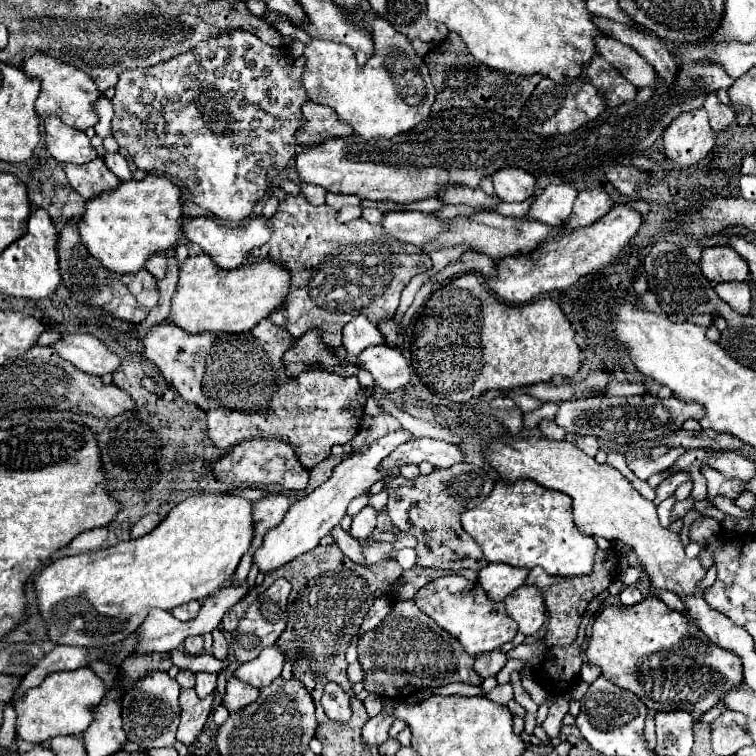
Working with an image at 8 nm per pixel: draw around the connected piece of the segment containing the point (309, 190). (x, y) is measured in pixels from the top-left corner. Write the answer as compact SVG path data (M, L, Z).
M300 184L302 188L302 194L304 198L314 204L314 206L322 206L324 204L324 196L326 196L326 190L320 190L318 186L310 186L310 184Z

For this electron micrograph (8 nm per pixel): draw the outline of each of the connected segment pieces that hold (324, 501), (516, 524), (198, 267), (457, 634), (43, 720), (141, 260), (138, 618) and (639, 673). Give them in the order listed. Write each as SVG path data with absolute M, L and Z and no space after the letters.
M398 430L398 432L392 432L392 434L386 434L384 438L376 440L366 452L356 452L348 458L344 458L336 468L334 468L334 474L330 476L330 480L326 480L324 484L320 484L314 492L310 492L308 496L304 496L298 504L294 504L292 510L288 510L288 514L284 516L284 520L268 530L264 534L264 540L262 540L262 546L254 552L252 556L252 564L256 564L260 568L260 572L268 574L284 564L288 564L290 560L294 560L296 556L304 554L304 552L310 552L314 550L320 540L324 536L328 536L332 532L334 526L340 524L340 520L344 518L346 514L346 508L348 504L360 496L360 494L366 494L370 490L370 486L374 482L378 482L384 474L378 472L378 464L394 450L398 448L400 444L412 440L412 434L408 430Z
M498 480L490 496L462 514L462 528L482 546L488 562L504 562L532 570L542 566L550 576L574 578L592 572L596 540L584 536L572 520L570 496L544 488L532 480L506 484Z
M206 254L188 258L180 268L176 294L172 296L170 320L186 332L248 332L260 320L280 310L290 288L288 268L276 260L262 258L238 270L224 270Z
M456 574L436 578L422 586L414 596L414 604L426 616L430 616L440 628L452 634L470 656L476 652L492 652L502 644L510 642L518 632L516 622L506 616L502 602L490 600L486 592L480 588L480 584L468 582L466 578Z
M90 668L50 674L38 688L28 690L24 698L16 702L14 710L18 714L18 736L34 744L50 740L54 736L78 736L92 724L94 708L102 702L104 694L104 682Z
M148 174L144 180L122 182L116 192L88 200L84 216L78 220L80 238L88 252L102 262L104 268L122 274L144 270L150 256L176 248L182 240L182 190L164 176Z
M200 492L176 504L164 522L144 538L114 544L104 550L64 556L46 566L36 578L40 614L48 624L54 644L100 648L130 636L152 608L172 610L190 600L204 600L224 586L236 572L240 558L248 552L254 536L254 502L232 492Z
M646 598L636 606L606 604L592 624L592 636L586 646L586 660L594 666L600 666L602 676L612 684L640 696L640 700L654 712L684 710L690 714L702 714L718 704L728 688L742 682L740 658L712 644L712 640L708 640L700 628L690 626L680 612L670 610L660 598Z

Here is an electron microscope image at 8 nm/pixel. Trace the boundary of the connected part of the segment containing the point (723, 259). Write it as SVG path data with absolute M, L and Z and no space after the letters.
M728 246L706 248L700 258L700 268L710 282L740 282L746 280L750 274L748 262Z

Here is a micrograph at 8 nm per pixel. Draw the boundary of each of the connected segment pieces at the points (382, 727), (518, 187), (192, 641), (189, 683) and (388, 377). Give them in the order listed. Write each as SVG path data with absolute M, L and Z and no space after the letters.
M378 714L376 718L370 718L362 728L362 746L364 748L378 748L388 738L388 728L392 726L392 718L386 714Z
M502 168L492 176L496 196L504 202L524 202L534 196L536 178L528 176L528 172L520 172L520 168Z
M188 636L184 640L184 650L188 654L200 654L204 650L204 638L202 636Z
M180 670L178 676L176 676L176 682L180 684L182 690L188 690L188 688L194 688L194 682L196 682L196 674L190 672L190 670Z
M370 346L358 356L360 366L366 368L378 388L384 392L394 392L404 388L410 380L410 366L404 354L392 346Z

